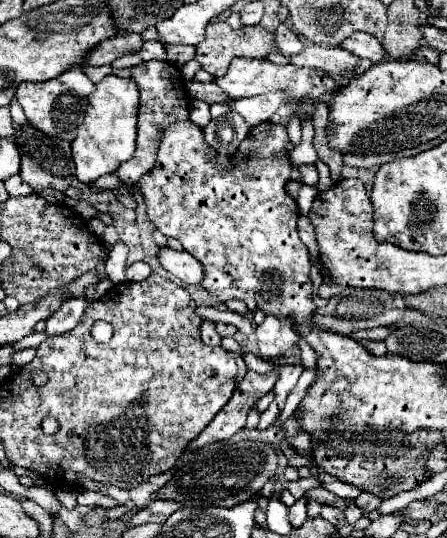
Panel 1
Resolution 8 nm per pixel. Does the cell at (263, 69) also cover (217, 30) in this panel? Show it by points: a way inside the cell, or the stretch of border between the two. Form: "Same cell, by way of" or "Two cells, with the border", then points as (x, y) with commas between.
Two cells, with the border (215, 78), (223, 77), (227, 73), (228, 67), (230, 66), (232, 59), (235, 59), (236, 57), (267, 58)

